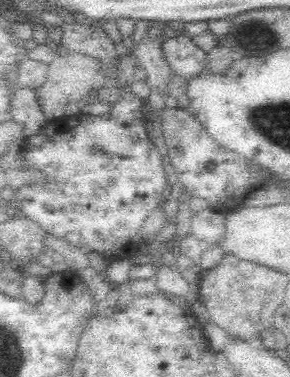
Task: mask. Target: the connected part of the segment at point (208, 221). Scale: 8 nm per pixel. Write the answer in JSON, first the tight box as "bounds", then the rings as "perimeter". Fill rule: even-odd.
{"bounds":[193,205,225,248],"perimeter":[[[206,205],[197,206],[197,210],[205,208],[203,212],[193,216],[193,236],[203,242],[202,246],[209,248],[209,246],[219,245],[219,240],[225,236],[225,214],[219,214],[219,210],[213,210]]]}

